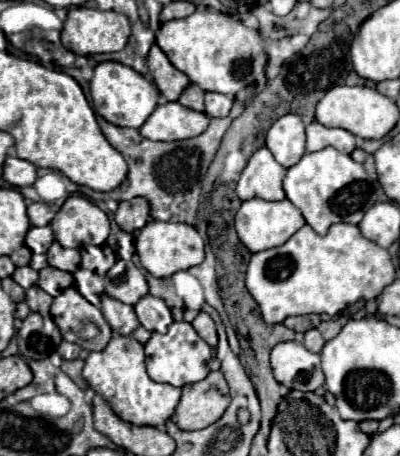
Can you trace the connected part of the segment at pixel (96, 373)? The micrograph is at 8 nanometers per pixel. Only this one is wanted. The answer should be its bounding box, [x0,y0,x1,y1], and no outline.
[82,334,180,426]

